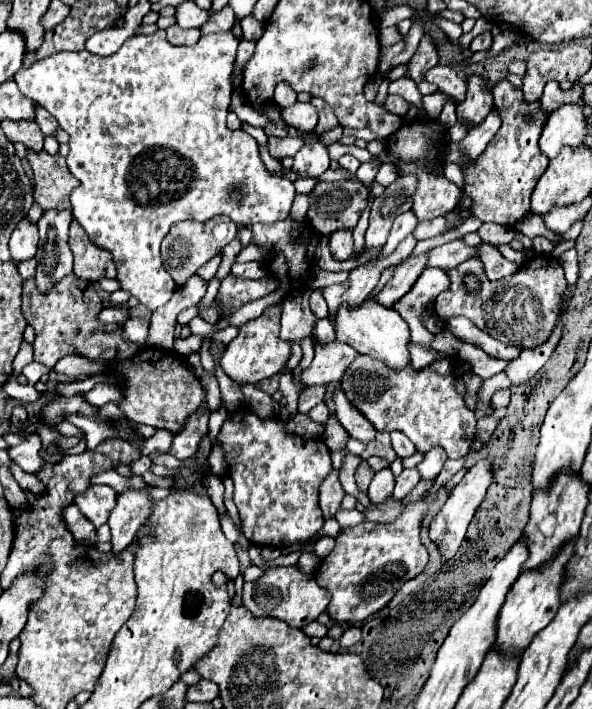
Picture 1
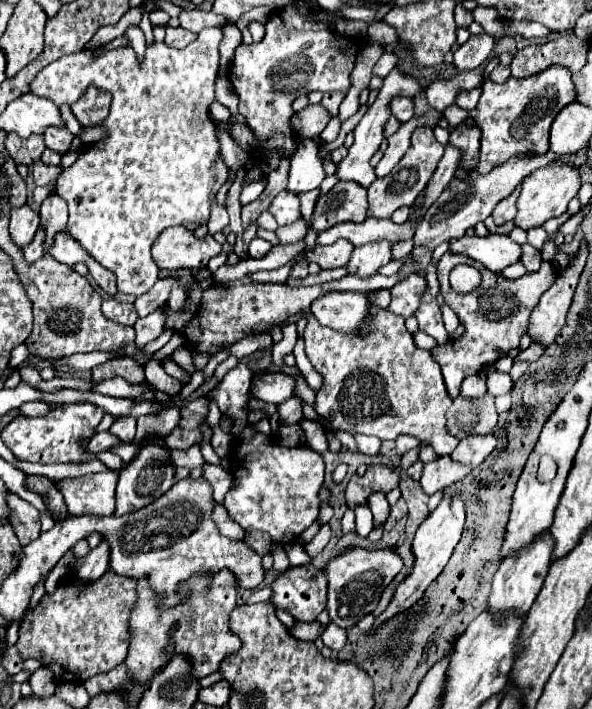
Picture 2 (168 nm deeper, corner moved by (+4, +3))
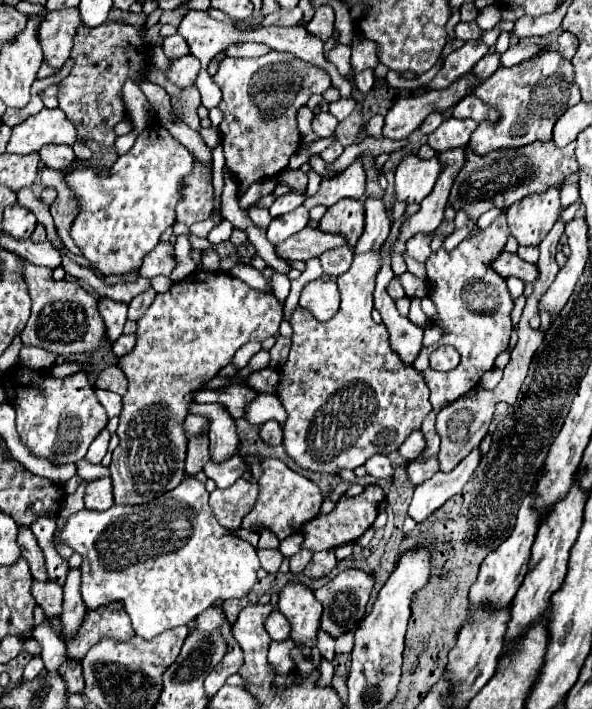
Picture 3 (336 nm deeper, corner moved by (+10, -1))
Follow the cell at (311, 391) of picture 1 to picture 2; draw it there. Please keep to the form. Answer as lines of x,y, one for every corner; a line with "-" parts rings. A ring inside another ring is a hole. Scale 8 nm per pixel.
292,396
290,400
282,402
280,404
280,422
286,422
286,424
300,422
304,418
302,406
304,406
304,402
298,396

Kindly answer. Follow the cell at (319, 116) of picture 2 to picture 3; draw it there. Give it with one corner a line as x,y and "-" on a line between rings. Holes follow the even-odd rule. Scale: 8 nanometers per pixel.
320,112
314,116
314,122
312,122
312,128
314,132
320,136
320,138
328,138
336,132
336,126
338,126
338,120
330,114
330,112

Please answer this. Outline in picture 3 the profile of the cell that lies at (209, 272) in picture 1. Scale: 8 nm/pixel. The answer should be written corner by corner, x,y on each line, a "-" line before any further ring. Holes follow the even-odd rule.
148,288
148,290
144,290
142,294
138,294
138,296
128,304
128,320
138,320
138,318
148,310
148,306
150,306
152,300
154,300
154,296
156,296
154,288

